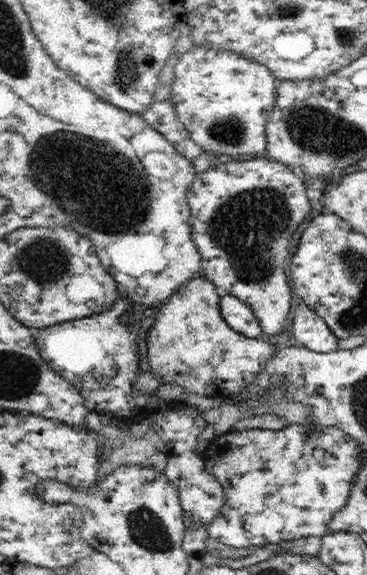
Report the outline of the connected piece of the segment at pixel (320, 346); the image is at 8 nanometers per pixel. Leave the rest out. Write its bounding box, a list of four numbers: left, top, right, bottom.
[286,302,340,353]

